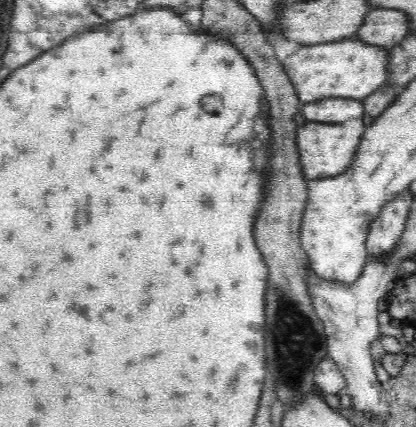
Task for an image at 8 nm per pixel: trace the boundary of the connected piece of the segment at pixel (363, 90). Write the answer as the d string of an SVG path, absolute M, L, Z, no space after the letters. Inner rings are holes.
M358 38L303 45L282 63L303 103L327 98L363 100L376 88L388 84L388 50L368 45Z

